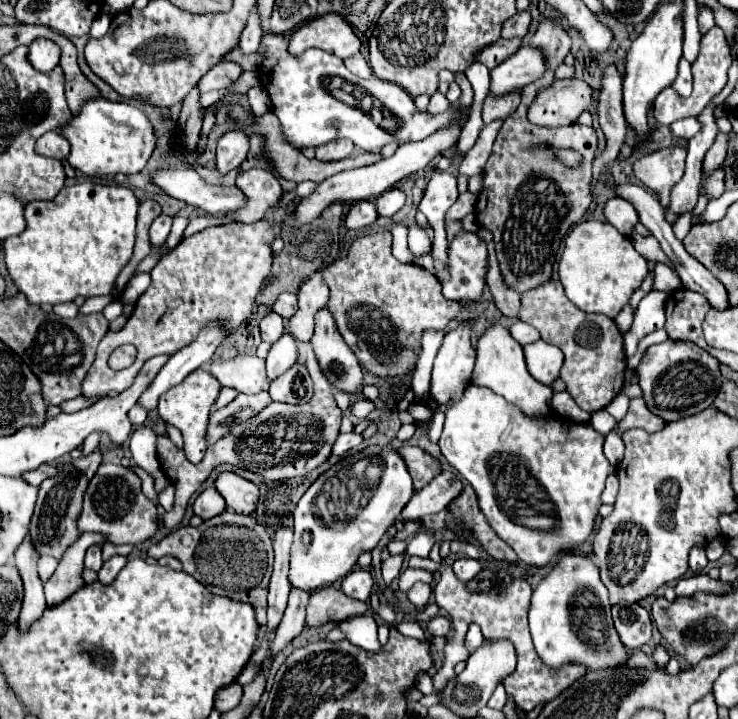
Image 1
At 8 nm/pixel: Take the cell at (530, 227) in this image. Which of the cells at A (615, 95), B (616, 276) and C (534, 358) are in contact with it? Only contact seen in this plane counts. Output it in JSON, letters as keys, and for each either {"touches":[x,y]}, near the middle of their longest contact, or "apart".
{"A":{"touches":[591,171]},"B":{"touches":[572,227]},"C":"apart"}

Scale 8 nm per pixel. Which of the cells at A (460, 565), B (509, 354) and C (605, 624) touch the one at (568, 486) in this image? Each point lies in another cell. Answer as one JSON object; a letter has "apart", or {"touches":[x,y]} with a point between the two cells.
{"A":"apart","B":{"touches":[511,403]},"C":{"touches":[562,556]}}

